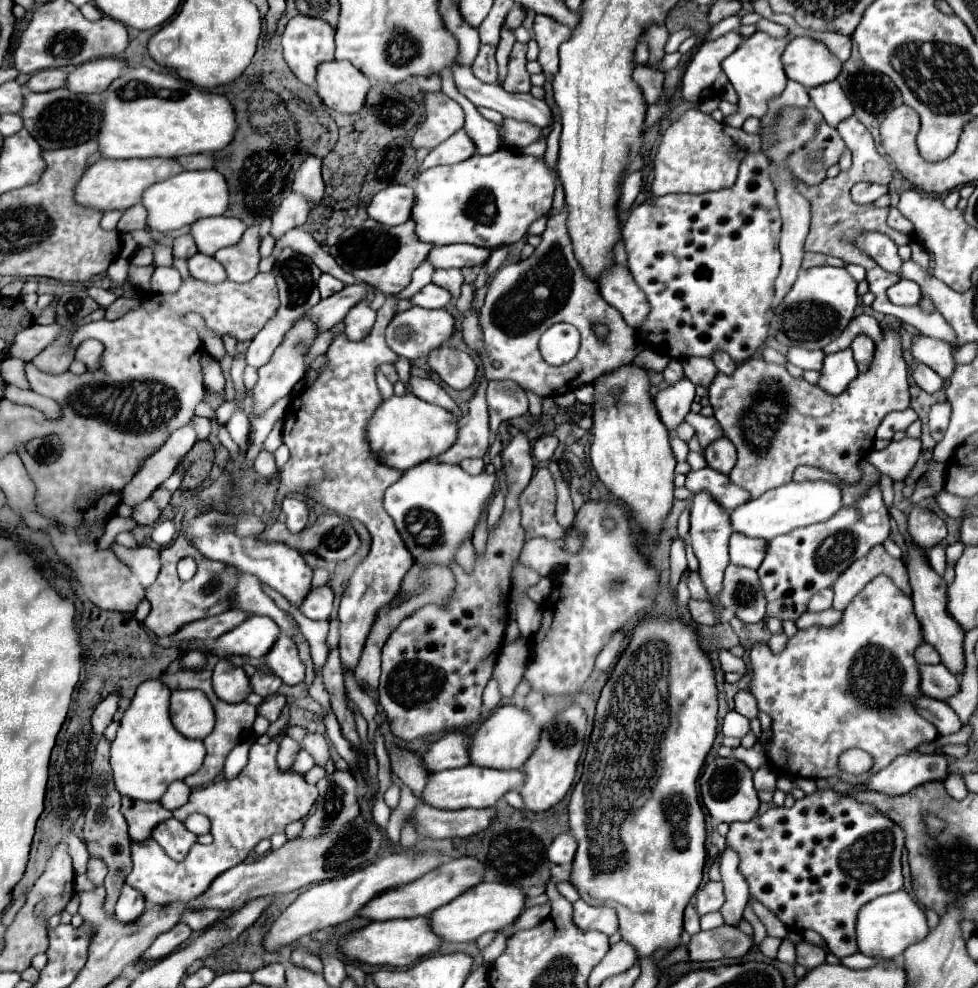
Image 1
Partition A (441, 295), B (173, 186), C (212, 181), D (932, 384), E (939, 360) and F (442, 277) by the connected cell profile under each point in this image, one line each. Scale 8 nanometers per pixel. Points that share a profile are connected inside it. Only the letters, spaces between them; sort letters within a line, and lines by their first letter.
A
B C
D
E
F

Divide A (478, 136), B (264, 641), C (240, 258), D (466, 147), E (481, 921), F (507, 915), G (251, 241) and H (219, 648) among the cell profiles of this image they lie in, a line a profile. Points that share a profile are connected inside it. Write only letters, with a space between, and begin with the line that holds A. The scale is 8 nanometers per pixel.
A
B H
C G
D
E F

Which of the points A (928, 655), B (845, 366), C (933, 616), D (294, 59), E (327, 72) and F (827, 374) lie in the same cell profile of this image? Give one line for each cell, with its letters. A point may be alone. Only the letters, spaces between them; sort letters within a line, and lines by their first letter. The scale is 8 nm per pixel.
A
B F
C
D
E

